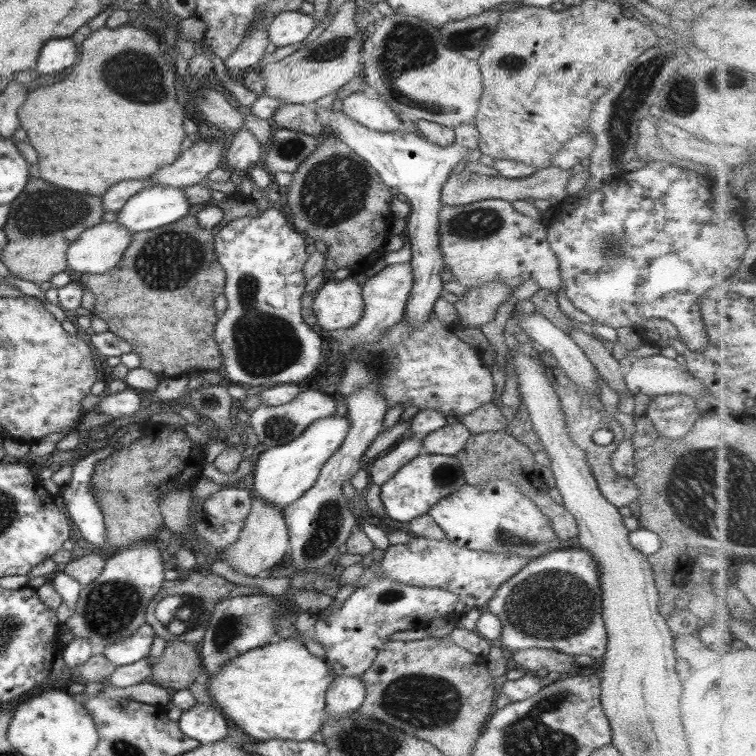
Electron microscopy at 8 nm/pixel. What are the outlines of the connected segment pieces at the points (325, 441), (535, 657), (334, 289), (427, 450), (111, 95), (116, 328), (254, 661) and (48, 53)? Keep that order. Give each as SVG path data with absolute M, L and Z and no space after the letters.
M330 415L310 423L294 440L269 447L258 453L254 468L254 495L284 510L287 504L298 500L320 475L324 464L336 454L349 433L349 416Z
M529 648L516 651L509 657L512 665L525 668L530 673L546 668L550 672L566 673L569 676L577 674L572 668L572 663L576 663L574 657L554 649Z
M351 276L326 281L318 289L313 314L324 331L342 331L354 327L364 315L362 287Z
M451 421L450 424L422 437L420 455L454 456L463 450L471 432L460 422Z
M129 24L115 29L101 27L80 46L82 56L72 72L59 83L30 92L17 118L38 154L38 170L44 182L102 197L118 182L146 179L158 168L172 164L183 153L182 141L187 136L183 122L189 113L163 40L157 41L146 29Z
M211 199L210 204L223 210L222 221L213 228L204 228L198 222L197 214L205 205L191 205L190 212L175 223L154 230L133 233L133 239L122 260L104 275L82 273L81 284L94 294L96 299L93 315L107 324L109 332L126 340L132 346L131 352L140 357L140 367L157 374L160 380L178 379L192 372L221 371L223 357L214 337L218 322L214 300L224 292L226 273L214 252L216 233L234 219L258 216L261 211L253 204L242 204L238 200L226 202Z
M296 639L278 640L262 648L249 650L227 662L215 676L204 672L198 682L207 685L209 696L222 714L236 723L250 738L263 740L310 740L329 718L325 711L325 694L329 684L335 679L330 666L321 657L306 649L306 645Z
M72 37L52 39L45 42L39 52L39 59L34 70L40 75L56 75L72 67L78 60L77 45Z

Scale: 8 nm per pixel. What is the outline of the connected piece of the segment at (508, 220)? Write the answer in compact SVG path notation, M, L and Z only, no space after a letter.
M500 199L479 200L464 206L443 205L439 212L440 248L445 266L453 272L454 281L467 288L492 281L504 281L510 288L517 288L529 278L534 278L541 289L558 291L561 287L559 260L547 241L547 229L543 223L520 214L512 203Z

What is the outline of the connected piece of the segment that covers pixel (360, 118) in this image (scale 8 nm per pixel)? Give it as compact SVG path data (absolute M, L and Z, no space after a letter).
M352 93L343 99L341 111L348 115L348 119L374 132L403 130L400 117L386 102L366 97L363 93Z

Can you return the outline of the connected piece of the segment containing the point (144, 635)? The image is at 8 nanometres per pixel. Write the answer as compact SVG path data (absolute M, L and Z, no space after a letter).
M144 623L130 638L107 646L102 653L117 667L136 662L149 656L154 635L155 630Z

